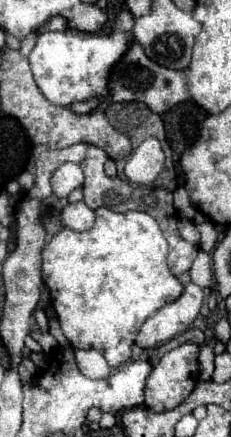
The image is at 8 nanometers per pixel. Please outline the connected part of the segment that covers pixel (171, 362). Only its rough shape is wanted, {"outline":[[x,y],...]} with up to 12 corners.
{"outline":[[198,345],[166,353],[146,407],[174,409],[198,381]]}

